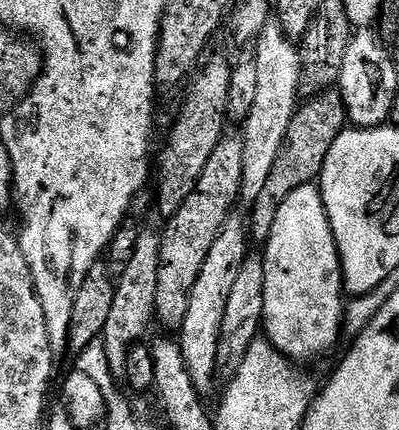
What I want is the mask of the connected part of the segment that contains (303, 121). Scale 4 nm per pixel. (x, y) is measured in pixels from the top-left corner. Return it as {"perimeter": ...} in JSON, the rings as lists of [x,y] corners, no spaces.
{"perimeter":[[[338,89],[324,90],[322,94],[308,97],[296,109],[293,120],[289,124],[289,132],[285,132],[285,144],[281,144],[281,152],[277,152],[277,161],[273,164],[273,172],[269,172],[269,180],[265,189],[257,195],[257,200],[249,207],[249,234],[259,244],[266,243],[271,235],[273,220],[277,220],[277,212],[285,200],[297,188],[310,186],[319,177],[325,164],[325,156],[329,156],[329,148],[333,148],[333,140],[342,134],[348,125],[347,109]]]}

